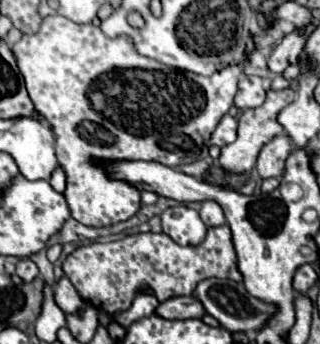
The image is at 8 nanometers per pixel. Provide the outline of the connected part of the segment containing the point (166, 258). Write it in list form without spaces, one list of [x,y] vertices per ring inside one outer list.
[[[227,224],[221,228],[209,228],[207,238],[199,246],[179,246],[173,242],[167,234],[133,234],[125,236],[115,242],[107,244],[87,244],[79,246],[75,252],[71,252],[63,262],[63,272],[79,292],[79,296],[91,304],[93,308],[103,310],[105,314],[113,316],[119,310],[127,310],[137,294],[137,290],[151,288],[159,302],[165,302],[173,296],[191,296],[197,288],[197,284],[205,278],[229,278],[241,282],[241,272],[237,270],[237,256],[231,240],[231,230]]]

